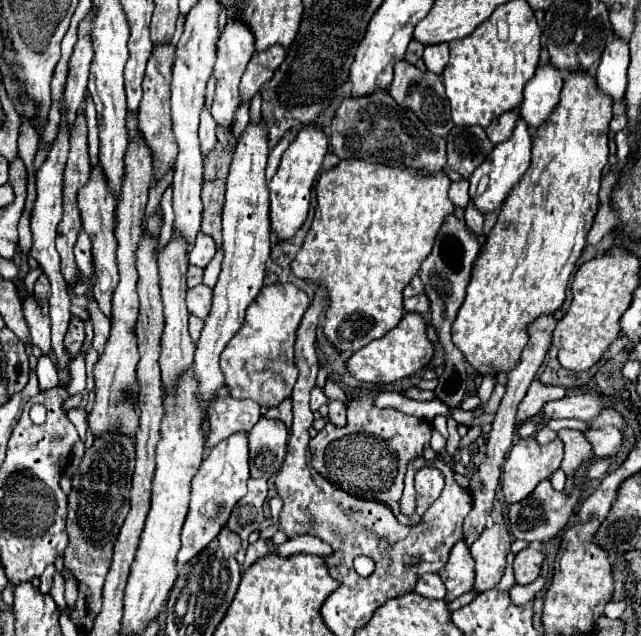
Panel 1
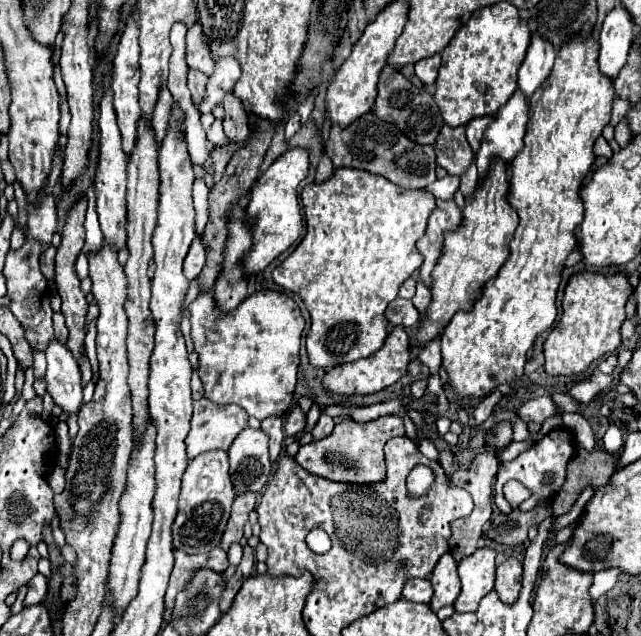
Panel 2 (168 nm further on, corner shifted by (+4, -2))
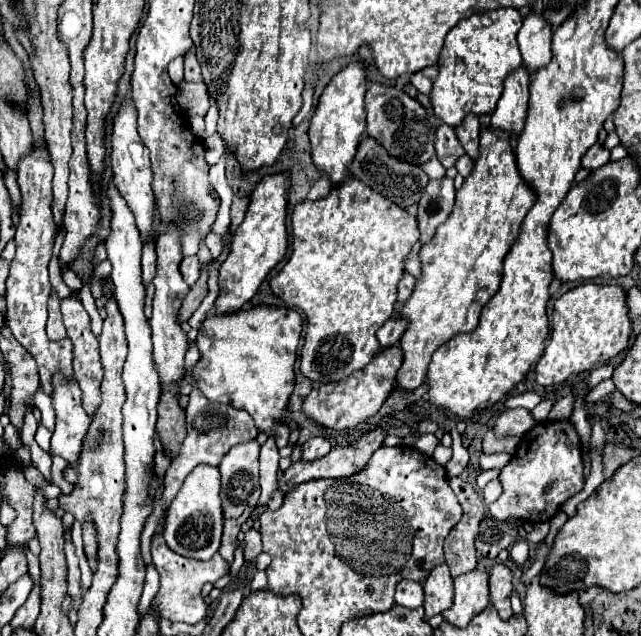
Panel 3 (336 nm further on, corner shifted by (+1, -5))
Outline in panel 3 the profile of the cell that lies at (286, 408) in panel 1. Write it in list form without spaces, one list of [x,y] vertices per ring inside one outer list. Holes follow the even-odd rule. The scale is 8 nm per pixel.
[[[269,435],[261,447],[261,497],[259,505],[265,505],[271,499],[271,493],[277,489],[277,469],[279,469],[279,447],[275,435]]]

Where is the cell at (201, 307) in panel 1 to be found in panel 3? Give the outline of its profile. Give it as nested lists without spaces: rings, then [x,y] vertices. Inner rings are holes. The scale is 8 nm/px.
[[[259,305],[233,313],[209,313],[203,321],[197,347],[201,351],[193,375],[201,393],[213,403],[227,403],[245,409],[259,431],[269,433],[277,425],[295,387],[297,345],[303,331],[303,317],[287,307]]]

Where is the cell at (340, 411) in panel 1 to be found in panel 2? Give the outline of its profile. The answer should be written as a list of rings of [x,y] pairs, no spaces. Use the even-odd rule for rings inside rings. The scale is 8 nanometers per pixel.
[[[322,414],[320,420],[316,422],[314,430],[312,430],[312,438],[314,438],[314,440],[322,440],[322,438],[330,436],[332,430],[334,430],[334,420],[332,420],[328,414]]]

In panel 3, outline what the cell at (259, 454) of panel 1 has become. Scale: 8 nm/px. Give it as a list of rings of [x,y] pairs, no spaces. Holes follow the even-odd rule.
[[[253,439],[249,443],[235,445],[221,461],[221,501],[225,519],[239,517],[247,505],[255,507],[261,489],[257,489],[261,445]]]

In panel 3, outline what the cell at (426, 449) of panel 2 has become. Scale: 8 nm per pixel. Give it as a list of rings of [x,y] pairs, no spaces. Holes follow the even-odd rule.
[[[423,433],[423,435],[417,435],[415,439],[413,439],[413,447],[417,449],[417,451],[421,451],[423,455],[429,455],[431,457],[431,453],[435,451],[435,447],[437,447],[437,437],[433,435],[433,433]]]

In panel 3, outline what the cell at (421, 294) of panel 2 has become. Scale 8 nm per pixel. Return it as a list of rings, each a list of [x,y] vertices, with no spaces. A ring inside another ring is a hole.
[[[421,243],[415,245],[413,255],[407,259],[407,271],[409,271],[413,277],[417,277],[417,279],[421,279],[421,259],[419,259],[419,251],[421,251]]]

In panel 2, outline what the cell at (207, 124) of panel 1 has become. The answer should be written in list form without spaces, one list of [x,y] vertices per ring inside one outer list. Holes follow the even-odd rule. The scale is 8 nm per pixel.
[[[188,70],[188,88],[192,92],[192,100],[194,104],[198,106],[198,102],[202,100],[202,94],[204,94],[204,88],[206,88],[206,82],[208,82],[208,76],[202,74],[200,70]]]

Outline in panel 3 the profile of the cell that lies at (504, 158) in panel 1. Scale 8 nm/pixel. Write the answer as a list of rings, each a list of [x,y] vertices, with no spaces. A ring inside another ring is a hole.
[[[517,69],[505,79],[503,95],[491,115],[491,127],[501,129],[511,135],[519,135],[525,127],[527,107],[529,107],[529,75],[525,69]]]

